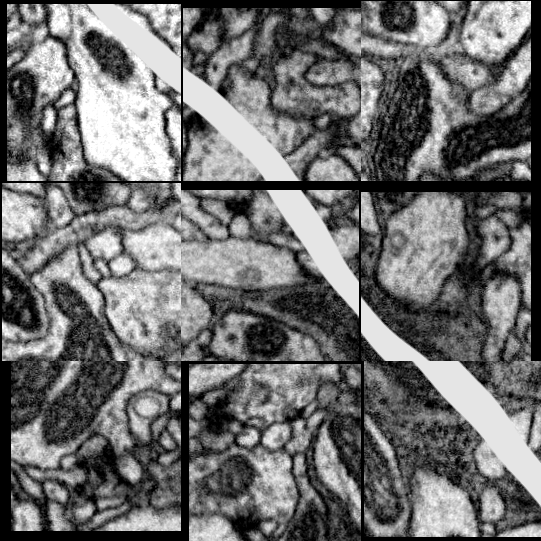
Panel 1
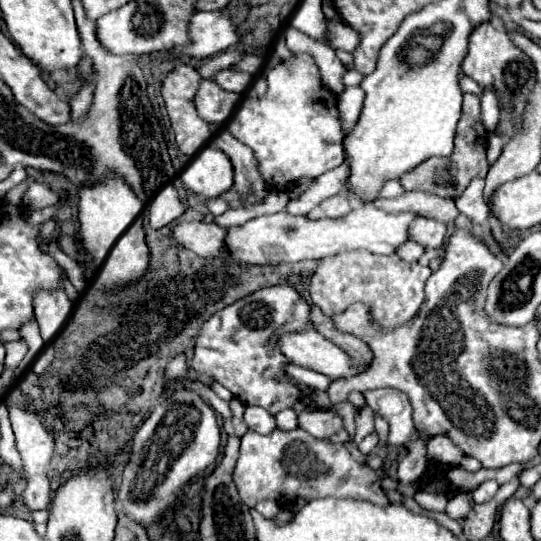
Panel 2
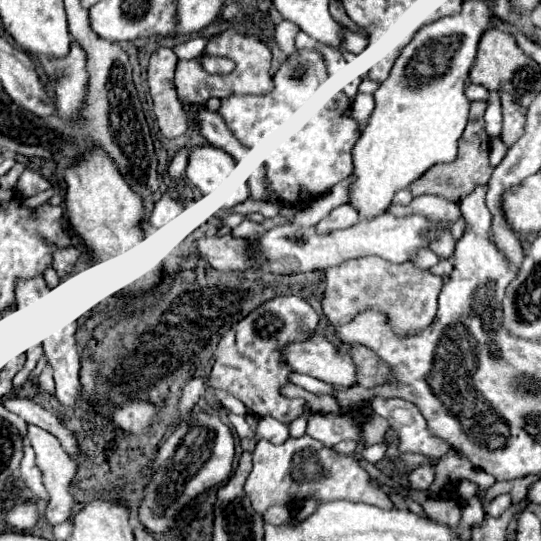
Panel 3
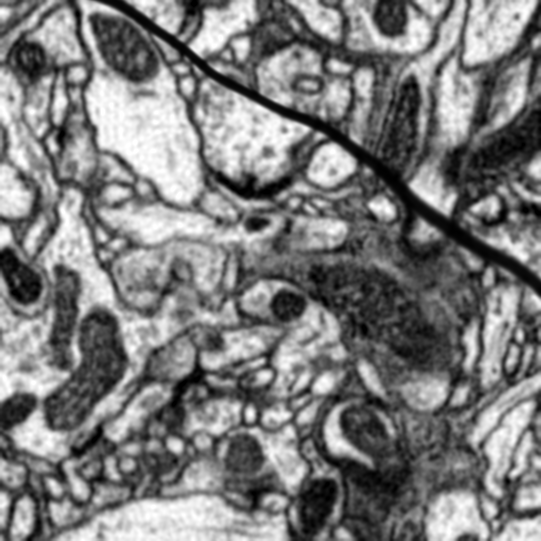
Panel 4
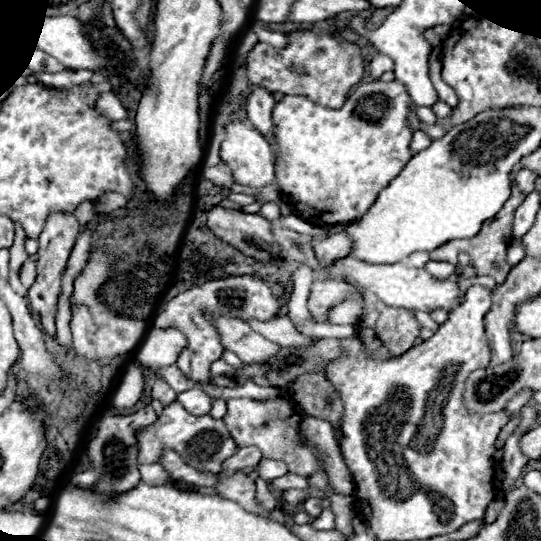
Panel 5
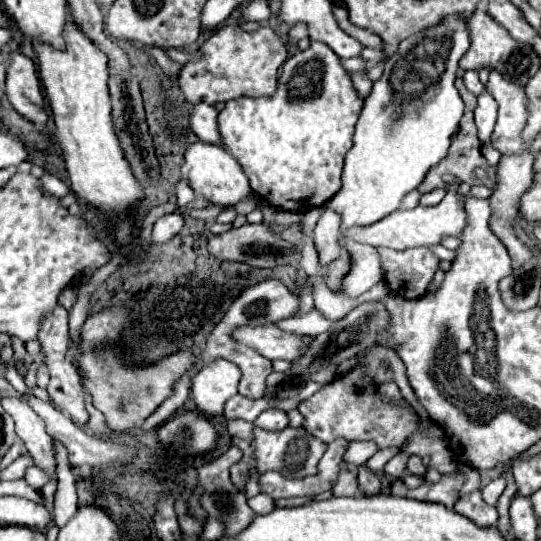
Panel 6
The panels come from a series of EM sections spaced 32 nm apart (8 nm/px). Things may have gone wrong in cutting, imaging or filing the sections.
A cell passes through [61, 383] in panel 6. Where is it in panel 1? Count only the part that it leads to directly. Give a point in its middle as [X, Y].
[502, 298]

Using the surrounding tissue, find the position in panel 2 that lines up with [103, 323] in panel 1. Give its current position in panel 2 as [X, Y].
[424, 309]

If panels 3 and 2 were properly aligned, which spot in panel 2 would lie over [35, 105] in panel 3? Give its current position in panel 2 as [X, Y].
[44, 113]

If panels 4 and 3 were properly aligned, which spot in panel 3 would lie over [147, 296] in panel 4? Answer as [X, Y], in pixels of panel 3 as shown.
[405, 312]

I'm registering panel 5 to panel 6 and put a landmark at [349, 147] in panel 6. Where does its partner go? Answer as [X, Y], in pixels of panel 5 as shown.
[385, 187]

